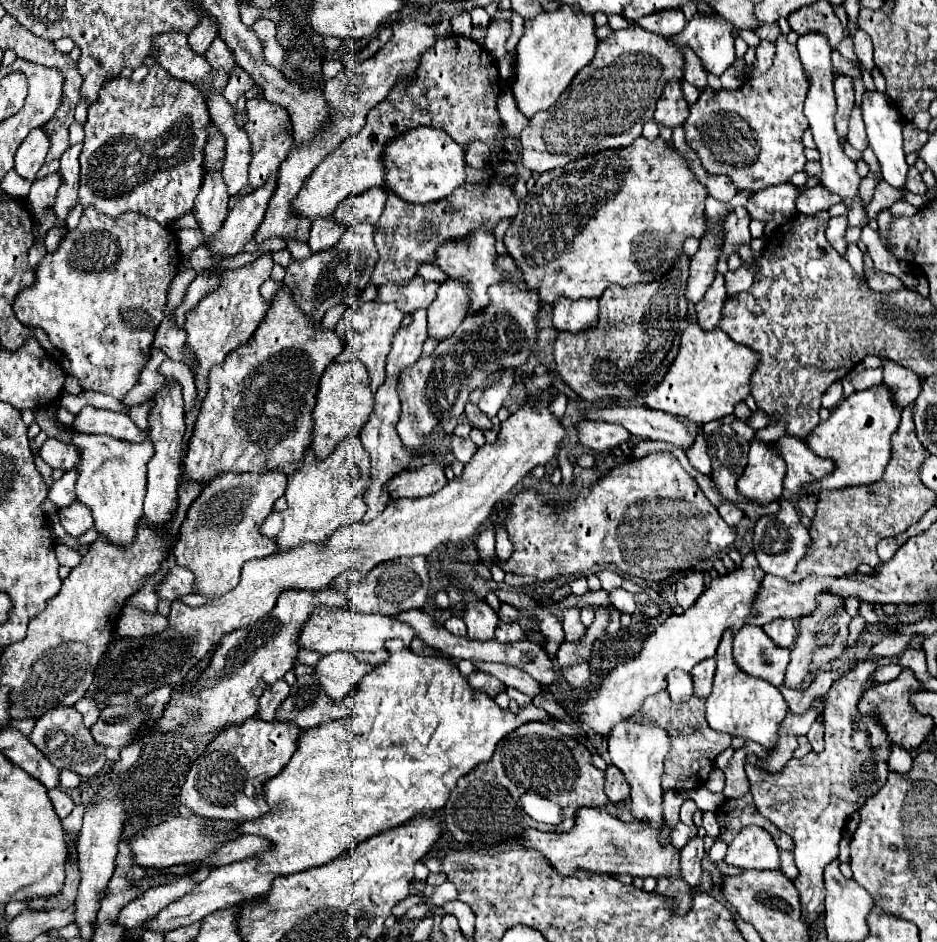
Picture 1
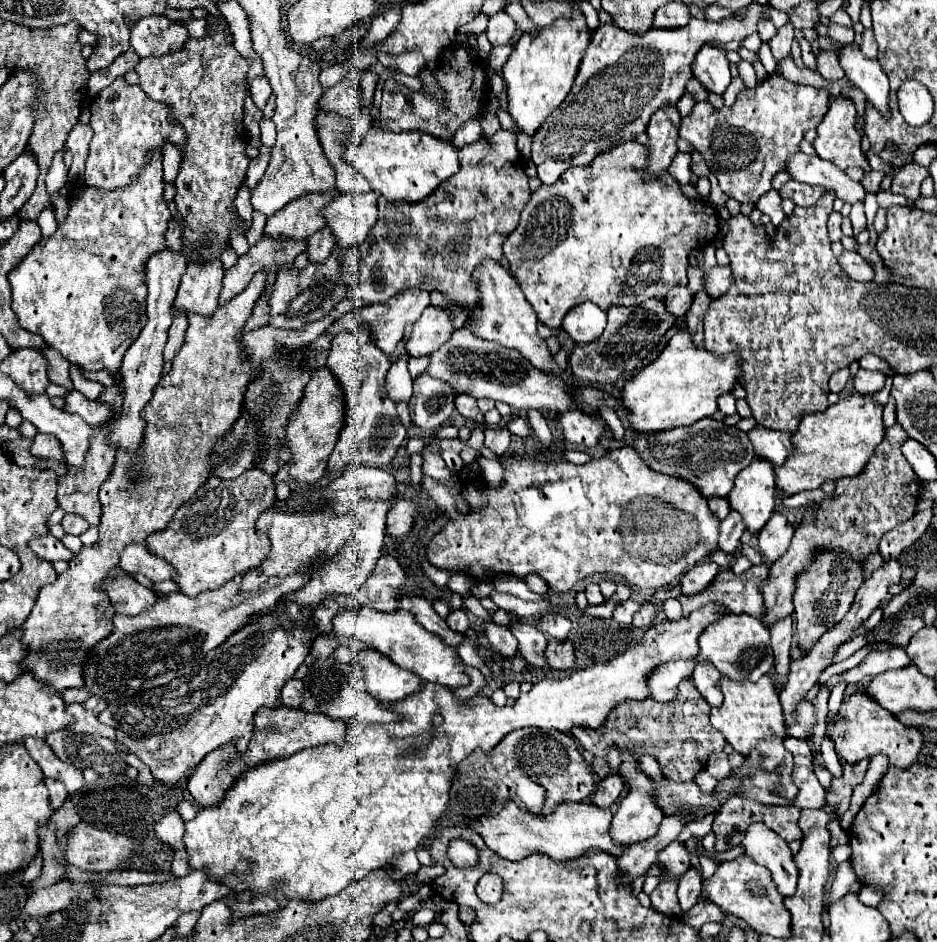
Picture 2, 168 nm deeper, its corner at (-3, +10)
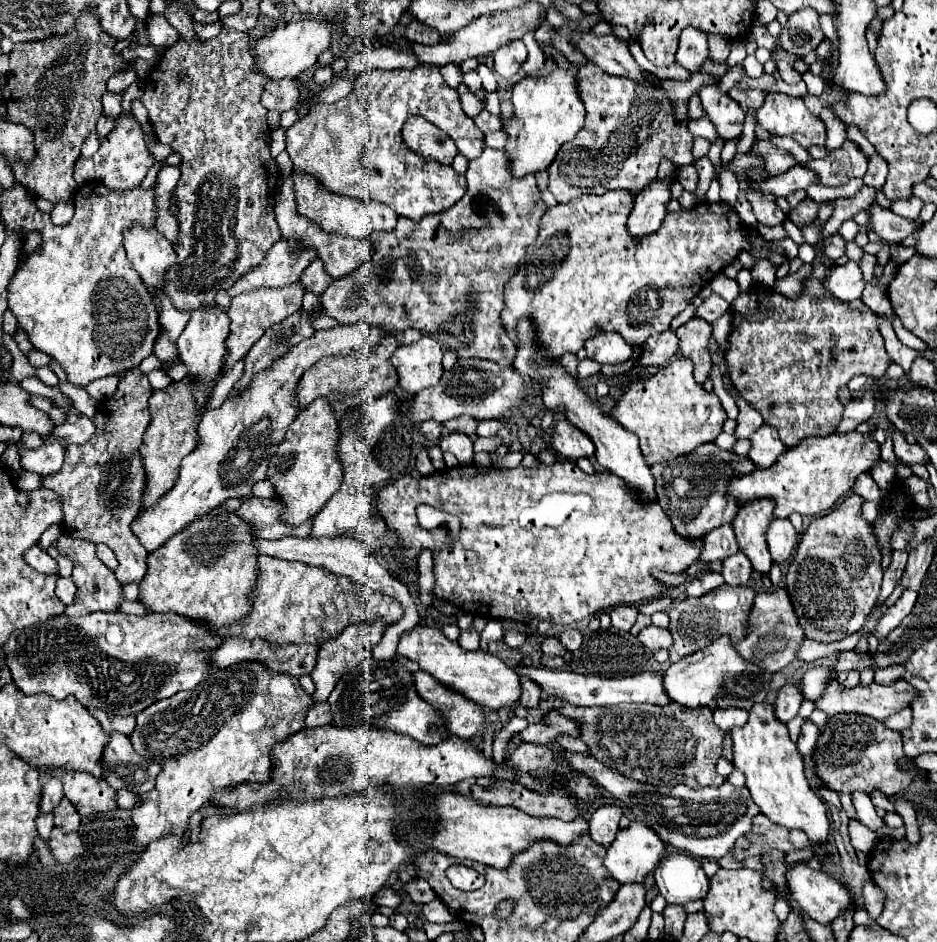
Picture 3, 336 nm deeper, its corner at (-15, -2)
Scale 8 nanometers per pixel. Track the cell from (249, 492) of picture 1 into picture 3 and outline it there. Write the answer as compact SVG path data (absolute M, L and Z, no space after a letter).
M236 512L204 514L190 526L174 534L154 554L148 554L148 574L140 582L138 600L144 602L152 612L176 612L192 620L206 622L214 628L240 620L252 608L252 590L258 582L258 548L254 526L244 522Z

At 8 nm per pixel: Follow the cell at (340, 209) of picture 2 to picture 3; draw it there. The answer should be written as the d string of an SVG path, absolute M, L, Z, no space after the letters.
M280 176L280 186L276 186L274 212L276 212L276 222L282 230L282 236L286 236L292 242L292 246L294 246L294 242L300 242L304 246L316 248L318 258L324 262L324 266L326 266L328 274L332 274L332 278L342 278L342 276L350 274L354 268L358 268L362 262L366 262L372 254L372 246L368 244L368 240L356 240L356 238L346 238L346 236L334 234L334 232L326 232L326 230L320 228L320 224L316 224L312 220L306 220L306 218L300 218L296 214L296 202L294 202L294 194L292 194L290 176L288 178Z

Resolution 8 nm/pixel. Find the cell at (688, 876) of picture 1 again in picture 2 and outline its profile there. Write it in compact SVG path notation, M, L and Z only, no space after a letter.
M690 868L678 884L678 900L682 912L688 912L698 902L700 890L702 890L702 876L696 868Z

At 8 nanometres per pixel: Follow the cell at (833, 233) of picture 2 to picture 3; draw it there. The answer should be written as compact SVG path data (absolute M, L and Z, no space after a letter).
M840 234L828 236L828 242L824 244L824 254L828 254L828 258L838 260L840 256L844 256L846 252L846 240Z

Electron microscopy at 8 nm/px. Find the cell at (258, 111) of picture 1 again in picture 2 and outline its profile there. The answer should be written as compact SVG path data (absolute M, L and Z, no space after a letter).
M256 76L250 80L250 96L258 108L266 106L266 100L270 98L270 94L272 94L272 86L270 86L268 78Z

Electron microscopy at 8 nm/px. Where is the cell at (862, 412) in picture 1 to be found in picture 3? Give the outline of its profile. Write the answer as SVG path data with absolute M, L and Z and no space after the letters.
M858 430L834 432L828 436L804 438L794 448L788 448L774 466L766 470L756 470L748 476L738 476L730 484L730 494L742 504L754 498L774 498L776 518L788 518L792 512L802 516L822 516L836 506L852 490L858 474L870 472L870 468L880 460L880 444L874 440L872 432L860 434Z

